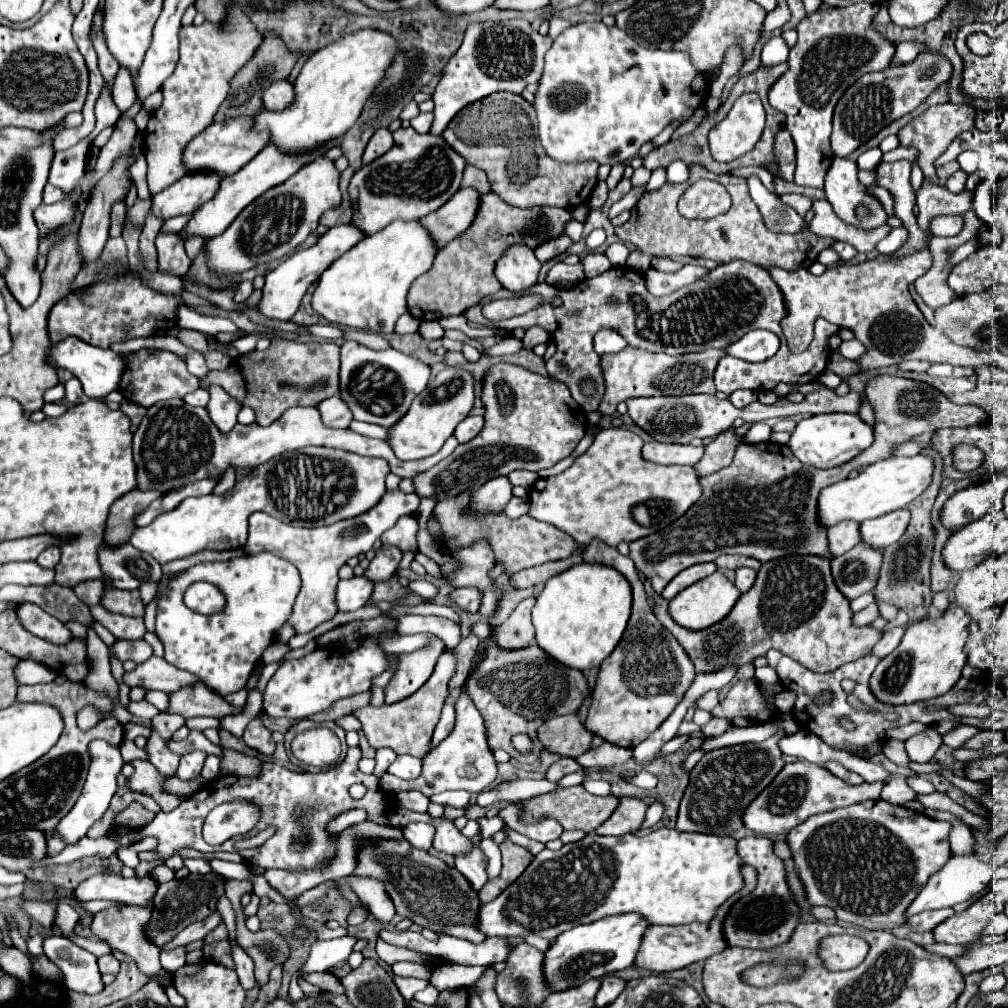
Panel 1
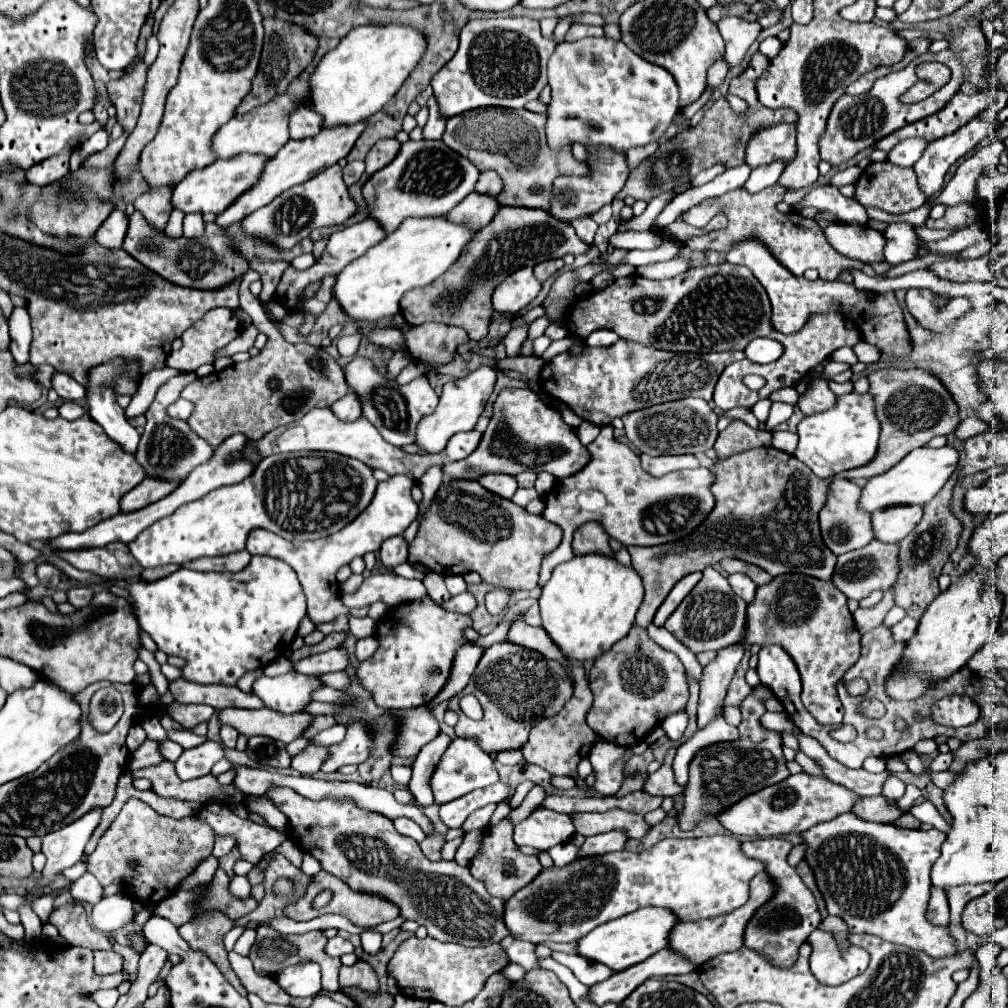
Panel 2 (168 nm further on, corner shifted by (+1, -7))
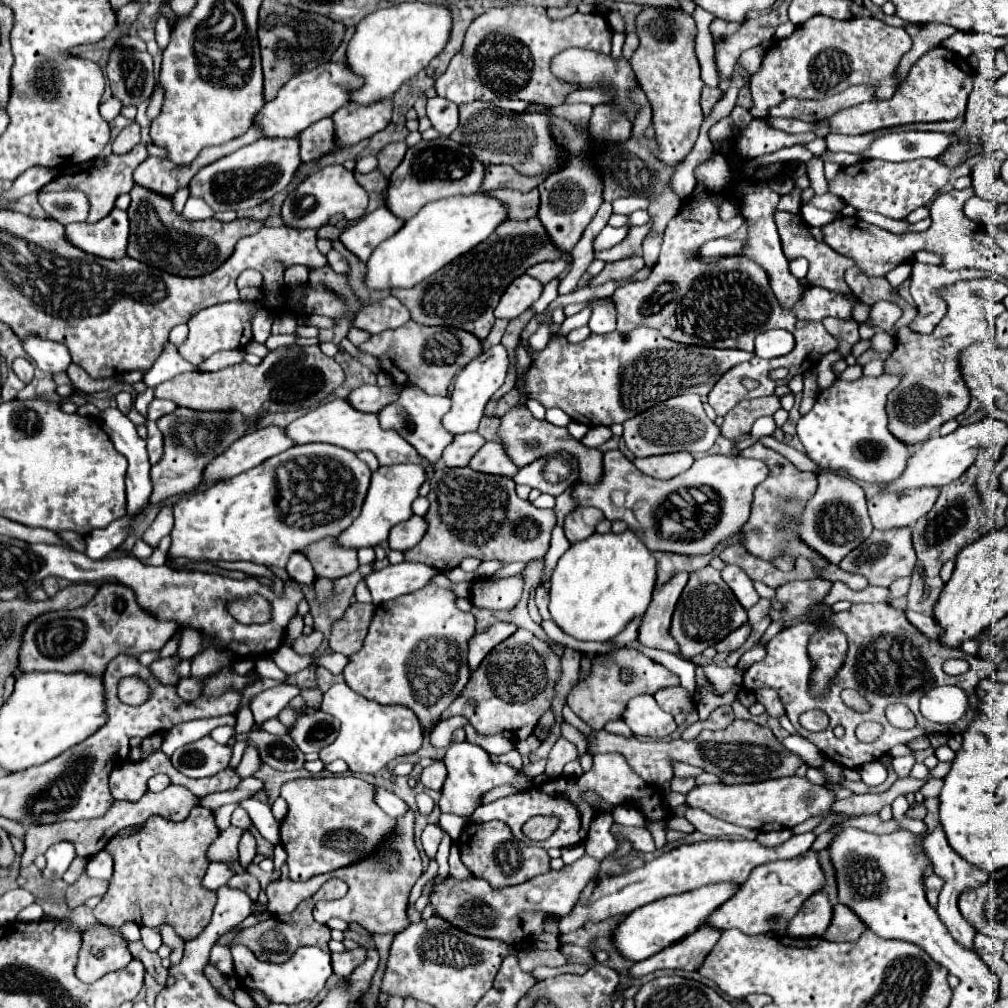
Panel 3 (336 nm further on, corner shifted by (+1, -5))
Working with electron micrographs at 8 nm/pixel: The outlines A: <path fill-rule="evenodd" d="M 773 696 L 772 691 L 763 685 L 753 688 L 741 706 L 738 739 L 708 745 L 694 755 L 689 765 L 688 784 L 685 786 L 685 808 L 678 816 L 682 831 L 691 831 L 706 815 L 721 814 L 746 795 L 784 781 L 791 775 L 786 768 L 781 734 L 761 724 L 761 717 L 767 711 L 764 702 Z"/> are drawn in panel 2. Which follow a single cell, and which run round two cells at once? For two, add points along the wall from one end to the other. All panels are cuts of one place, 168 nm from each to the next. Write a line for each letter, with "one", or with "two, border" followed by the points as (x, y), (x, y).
A: one

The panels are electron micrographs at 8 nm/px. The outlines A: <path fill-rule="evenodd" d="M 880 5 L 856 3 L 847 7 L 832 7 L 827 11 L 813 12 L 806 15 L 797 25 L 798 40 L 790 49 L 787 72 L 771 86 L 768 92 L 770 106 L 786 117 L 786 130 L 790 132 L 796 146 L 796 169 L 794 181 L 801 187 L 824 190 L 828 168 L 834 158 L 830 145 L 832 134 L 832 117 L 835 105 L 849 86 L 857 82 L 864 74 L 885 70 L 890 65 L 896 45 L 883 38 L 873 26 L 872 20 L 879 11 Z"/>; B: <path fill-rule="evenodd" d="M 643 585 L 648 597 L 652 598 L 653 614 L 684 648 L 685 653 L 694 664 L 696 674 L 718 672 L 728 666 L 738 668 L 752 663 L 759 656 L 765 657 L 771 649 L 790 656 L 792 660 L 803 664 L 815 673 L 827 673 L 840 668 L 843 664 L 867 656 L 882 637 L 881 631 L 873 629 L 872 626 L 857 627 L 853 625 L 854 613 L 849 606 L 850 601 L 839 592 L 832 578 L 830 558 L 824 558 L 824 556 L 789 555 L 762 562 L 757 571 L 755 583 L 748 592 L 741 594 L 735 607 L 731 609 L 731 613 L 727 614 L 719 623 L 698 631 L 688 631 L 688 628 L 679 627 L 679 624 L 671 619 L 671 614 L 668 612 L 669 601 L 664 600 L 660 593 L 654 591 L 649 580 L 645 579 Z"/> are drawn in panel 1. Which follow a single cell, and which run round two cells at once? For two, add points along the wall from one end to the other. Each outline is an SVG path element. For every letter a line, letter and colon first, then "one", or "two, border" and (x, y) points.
A: one
B: one

